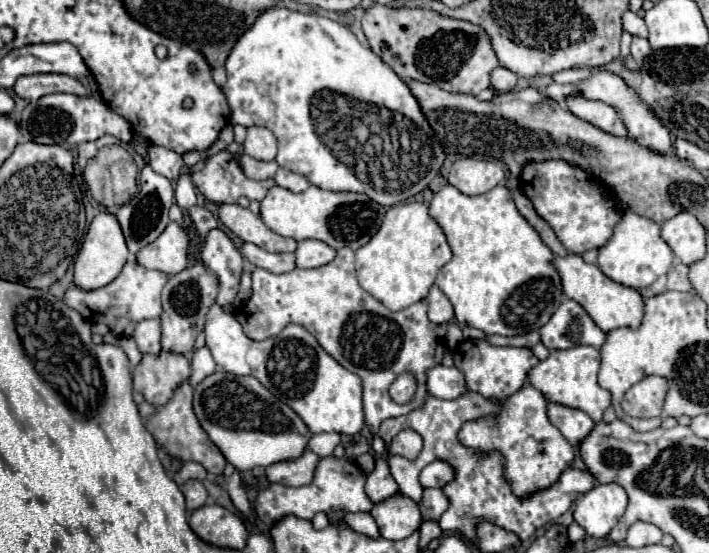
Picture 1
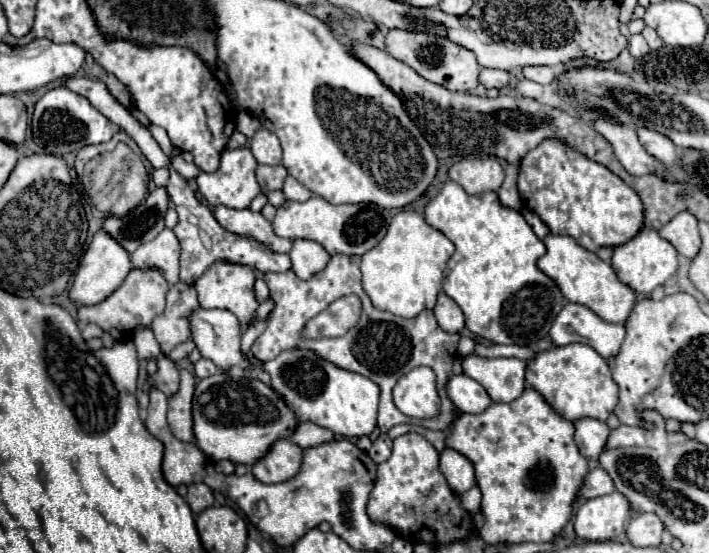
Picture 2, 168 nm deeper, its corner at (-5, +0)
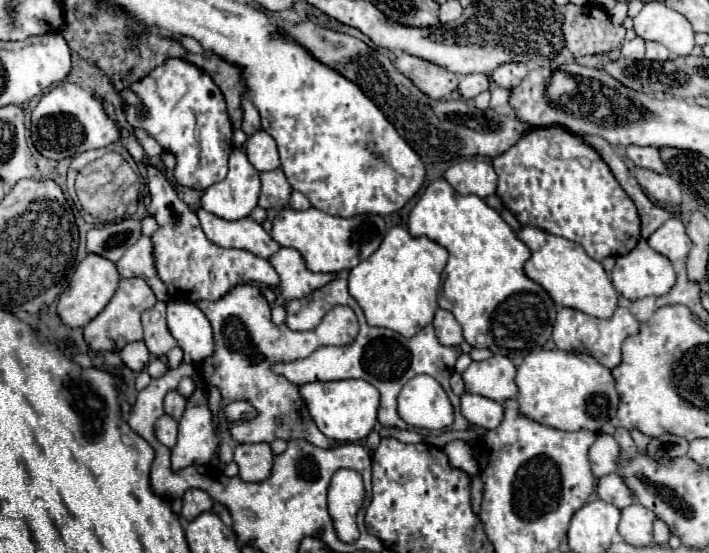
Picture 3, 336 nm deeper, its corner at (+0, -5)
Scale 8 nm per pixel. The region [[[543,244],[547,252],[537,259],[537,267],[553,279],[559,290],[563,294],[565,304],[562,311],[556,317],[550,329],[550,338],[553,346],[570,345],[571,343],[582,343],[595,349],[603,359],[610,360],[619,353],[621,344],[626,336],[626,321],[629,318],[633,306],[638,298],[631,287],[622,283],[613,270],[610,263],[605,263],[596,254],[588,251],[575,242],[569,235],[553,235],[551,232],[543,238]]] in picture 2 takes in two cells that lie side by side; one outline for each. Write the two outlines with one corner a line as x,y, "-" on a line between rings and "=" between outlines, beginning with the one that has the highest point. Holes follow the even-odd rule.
551,232
543,238
547,252
537,259
537,267
553,279
563,294
565,302
578,303
588,307
603,321
626,324
629,314
638,298
631,287
622,283
610,263
605,263
596,254
575,242
569,235
553,235
=
565,302
550,329
553,346
587,344
606,360
618,355
625,336
626,324
603,321
588,307
570,302

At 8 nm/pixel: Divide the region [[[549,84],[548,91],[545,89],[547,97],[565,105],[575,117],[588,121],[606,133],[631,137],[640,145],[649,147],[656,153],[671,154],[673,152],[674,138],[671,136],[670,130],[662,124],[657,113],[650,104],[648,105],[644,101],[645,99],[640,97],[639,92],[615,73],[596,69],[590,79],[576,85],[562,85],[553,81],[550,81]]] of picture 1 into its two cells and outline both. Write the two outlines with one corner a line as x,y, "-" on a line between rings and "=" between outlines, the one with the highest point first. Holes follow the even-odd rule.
596,69
596,72
592,74
590,79
581,81
581,83
576,85
562,85
553,81
550,81
549,84
550,87
548,87
548,91
545,89
545,93
547,97
554,99
554,101
563,104
563,100
567,94
576,94
579,92
585,94
586,98
604,101
604,103
611,105
618,112
618,116
620,116
624,126
626,126
627,137
631,137
631,139
634,139
640,145
649,147
656,151
656,153
671,154
673,152
672,145
674,138
671,136
670,130
662,124
662,121
657,117
657,113
654,112
650,104
648,105
644,101
645,99
640,97
639,92
630,87
622,77
615,75
615,73
611,73
609,70
=
581,92
567,94
563,100
563,105
568,108
575,117
580,117
583,121
588,121
606,133
616,136
627,136
627,129
618,112
611,105
604,101
597,101
586,98

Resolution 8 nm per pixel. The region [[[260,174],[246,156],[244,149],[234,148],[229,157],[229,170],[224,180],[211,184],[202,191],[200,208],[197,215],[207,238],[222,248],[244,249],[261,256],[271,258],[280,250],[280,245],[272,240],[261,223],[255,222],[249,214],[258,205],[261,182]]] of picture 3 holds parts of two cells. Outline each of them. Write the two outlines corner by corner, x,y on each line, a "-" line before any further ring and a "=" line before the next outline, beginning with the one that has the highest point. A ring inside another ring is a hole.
234,148
229,157
229,170
224,180
211,184
202,191
200,206
206,212
215,214
224,220
240,220
247,218
258,205
261,182
260,174
246,156
244,149
=
202,207
197,209
197,215
207,238
222,248
244,249
267,259
280,250
278,242
249,215
240,220
224,220

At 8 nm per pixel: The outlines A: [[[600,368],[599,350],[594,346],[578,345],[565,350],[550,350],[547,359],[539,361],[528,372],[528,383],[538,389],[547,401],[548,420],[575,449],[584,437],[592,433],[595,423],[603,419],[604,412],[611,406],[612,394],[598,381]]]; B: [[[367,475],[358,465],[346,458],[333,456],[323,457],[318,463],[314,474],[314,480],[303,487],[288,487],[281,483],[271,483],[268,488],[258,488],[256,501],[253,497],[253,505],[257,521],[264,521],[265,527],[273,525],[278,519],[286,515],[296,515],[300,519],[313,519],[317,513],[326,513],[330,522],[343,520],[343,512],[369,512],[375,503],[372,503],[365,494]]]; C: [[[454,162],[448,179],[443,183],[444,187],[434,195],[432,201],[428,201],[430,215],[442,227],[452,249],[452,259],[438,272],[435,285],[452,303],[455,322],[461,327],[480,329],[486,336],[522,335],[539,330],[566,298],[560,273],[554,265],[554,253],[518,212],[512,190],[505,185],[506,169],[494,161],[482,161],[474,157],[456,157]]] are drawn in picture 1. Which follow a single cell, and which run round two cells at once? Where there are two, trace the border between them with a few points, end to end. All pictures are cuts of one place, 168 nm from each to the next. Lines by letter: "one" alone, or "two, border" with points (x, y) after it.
A: two, border (547, 402), (559, 402), (567, 406), (580, 408), (595, 422)
B: one
C: two, border (444, 182), (453, 184), (468, 195), (486, 192), (496, 184), (504, 182)

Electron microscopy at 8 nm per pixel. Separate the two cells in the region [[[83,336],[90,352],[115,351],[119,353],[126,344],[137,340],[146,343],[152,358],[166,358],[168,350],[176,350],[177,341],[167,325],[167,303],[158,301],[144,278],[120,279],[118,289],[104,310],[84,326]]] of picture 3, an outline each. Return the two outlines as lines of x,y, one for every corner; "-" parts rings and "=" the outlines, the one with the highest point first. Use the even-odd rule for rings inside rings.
144,278
120,279
118,289
104,310
81,329
90,352
115,351
119,353
119,350
122,350
126,344
143,340
142,313
149,310
150,307
154,307
156,302
158,302
156,294
150,289
=
158,301
154,307
143,311
141,317
143,326
143,342
146,343
152,358
166,358
168,350
176,350
177,341
170,333
167,325
167,303

